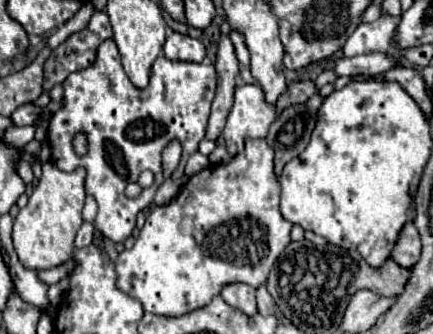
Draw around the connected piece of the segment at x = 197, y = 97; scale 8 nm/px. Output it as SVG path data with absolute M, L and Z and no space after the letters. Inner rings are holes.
M108 39L100 45L96 63L68 75L62 87L62 105L48 125L52 163L62 171L76 167L86 169L86 193L98 203L94 227L114 243L124 243L136 227L138 211L146 209L154 201L154 193L164 181L164 147L172 139L178 139L182 145L178 175L172 175L172 179L180 179L184 175L188 157L198 151L198 143L206 133L210 105L216 91L214 65L170 61L160 55L152 67L152 83L146 89L138 89L122 69L116 43ZM76 133L86 133L86 155L76 155L74 151L72 141ZM144 169L154 173L156 183L150 189L144 189L136 199L128 199L124 195L126 185L136 181Z

